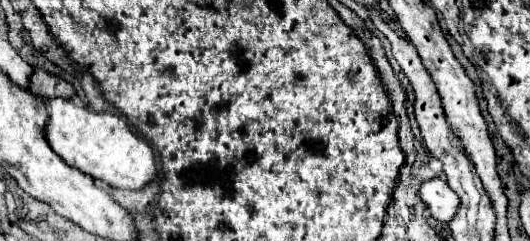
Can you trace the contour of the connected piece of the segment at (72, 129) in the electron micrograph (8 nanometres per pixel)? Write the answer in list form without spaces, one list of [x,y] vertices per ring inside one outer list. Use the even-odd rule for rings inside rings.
[[[50,99],[50,117],[46,123],[46,139],[56,155],[60,155],[70,167],[80,169],[86,175],[102,179],[110,187],[118,189],[142,189],[156,175],[154,151],[132,133],[128,123],[108,111],[94,111],[92,107],[80,107],[72,99]]]

